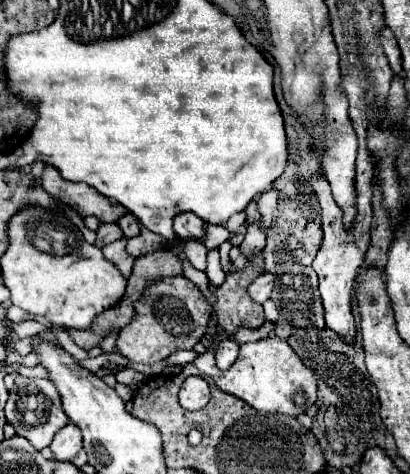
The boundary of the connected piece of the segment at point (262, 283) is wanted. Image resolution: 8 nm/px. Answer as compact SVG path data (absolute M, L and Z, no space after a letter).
M260 274L250 286L248 286L248 294L254 302L262 304L270 298L270 292L272 292L272 286L274 286L274 276L272 274Z

